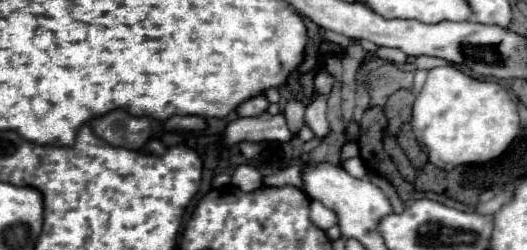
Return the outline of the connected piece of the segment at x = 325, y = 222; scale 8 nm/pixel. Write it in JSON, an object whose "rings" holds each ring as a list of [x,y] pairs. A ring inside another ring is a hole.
{"rings":[[[311,201],[311,221],[313,221],[319,229],[327,231],[327,229],[331,229],[331,227],[337,223],[337,213],[331,211],[331,209],[327,209],[323,203]]]}

